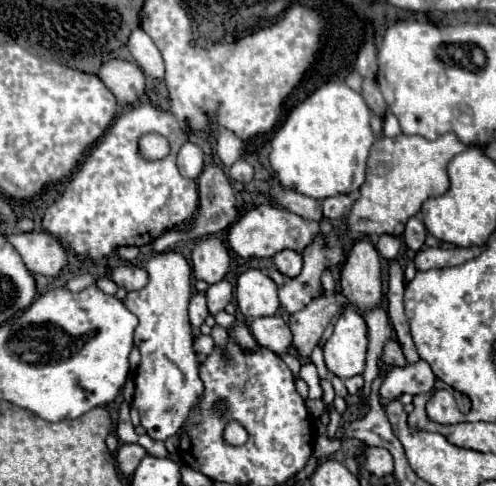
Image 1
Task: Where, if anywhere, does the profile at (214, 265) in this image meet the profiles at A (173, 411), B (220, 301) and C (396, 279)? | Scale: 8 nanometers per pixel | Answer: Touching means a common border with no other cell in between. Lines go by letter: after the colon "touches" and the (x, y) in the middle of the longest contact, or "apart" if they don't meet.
A: touches (191, 268)
B: touches (217, 281)
C: apart

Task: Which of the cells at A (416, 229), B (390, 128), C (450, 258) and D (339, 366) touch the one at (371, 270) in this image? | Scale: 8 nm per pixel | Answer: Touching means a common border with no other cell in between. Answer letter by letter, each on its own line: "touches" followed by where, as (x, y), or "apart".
A: apart
B: apart
C: apart
D: touches (356, 309)

